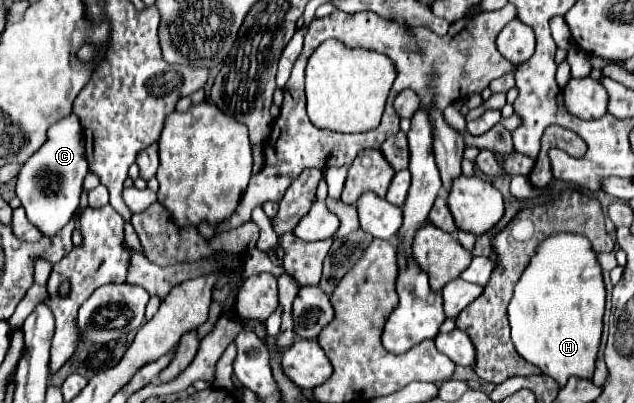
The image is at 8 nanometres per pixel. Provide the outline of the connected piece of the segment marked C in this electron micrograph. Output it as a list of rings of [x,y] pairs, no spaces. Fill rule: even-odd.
[[[69,115],[55,123],[47,131],[47,143],[23,163],[23,169],[17,177],[17,197],[27,213],[27,219],[41,231],[43,237],[57,235],[73,217],[79,207],[79,197],[83,189],[83,179],[87,175],[87,159],[85,159],[85,143],[83,131],[77,115]],[[53,177],[53,183],[51,183]],[[53,189],[53,193],[49,191]]]

